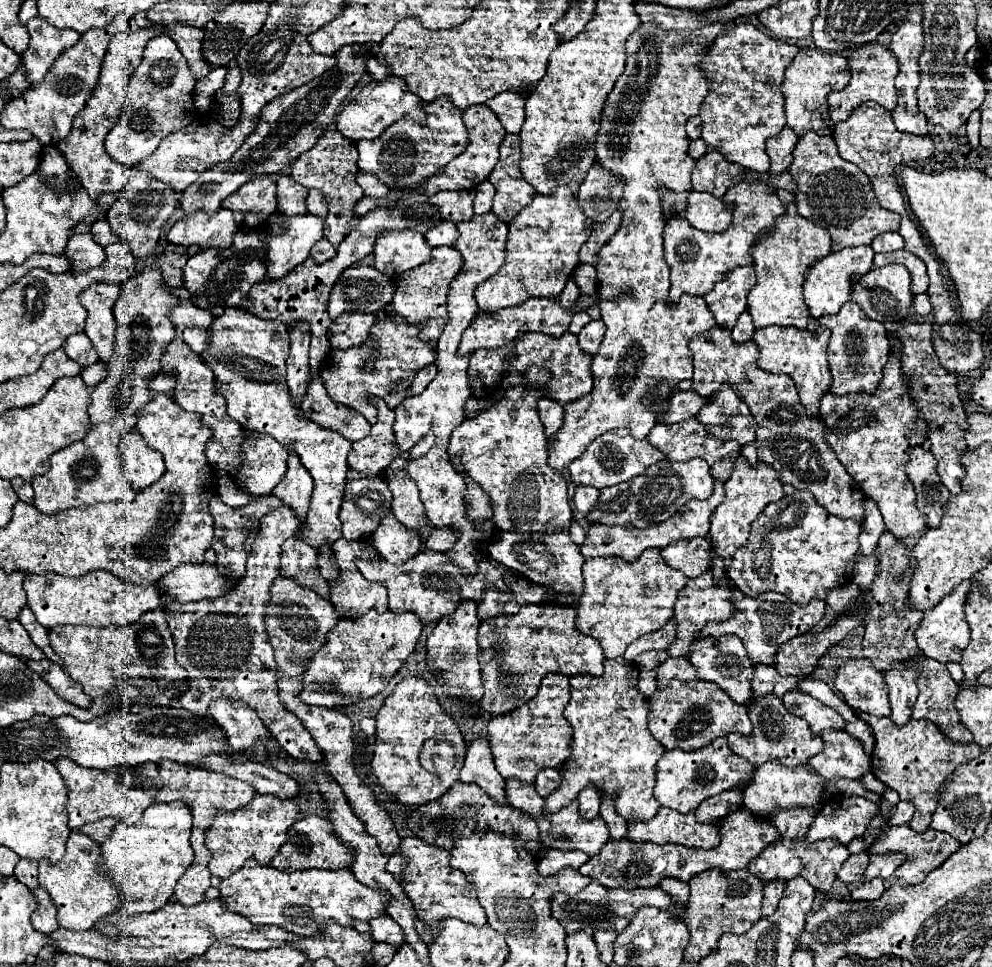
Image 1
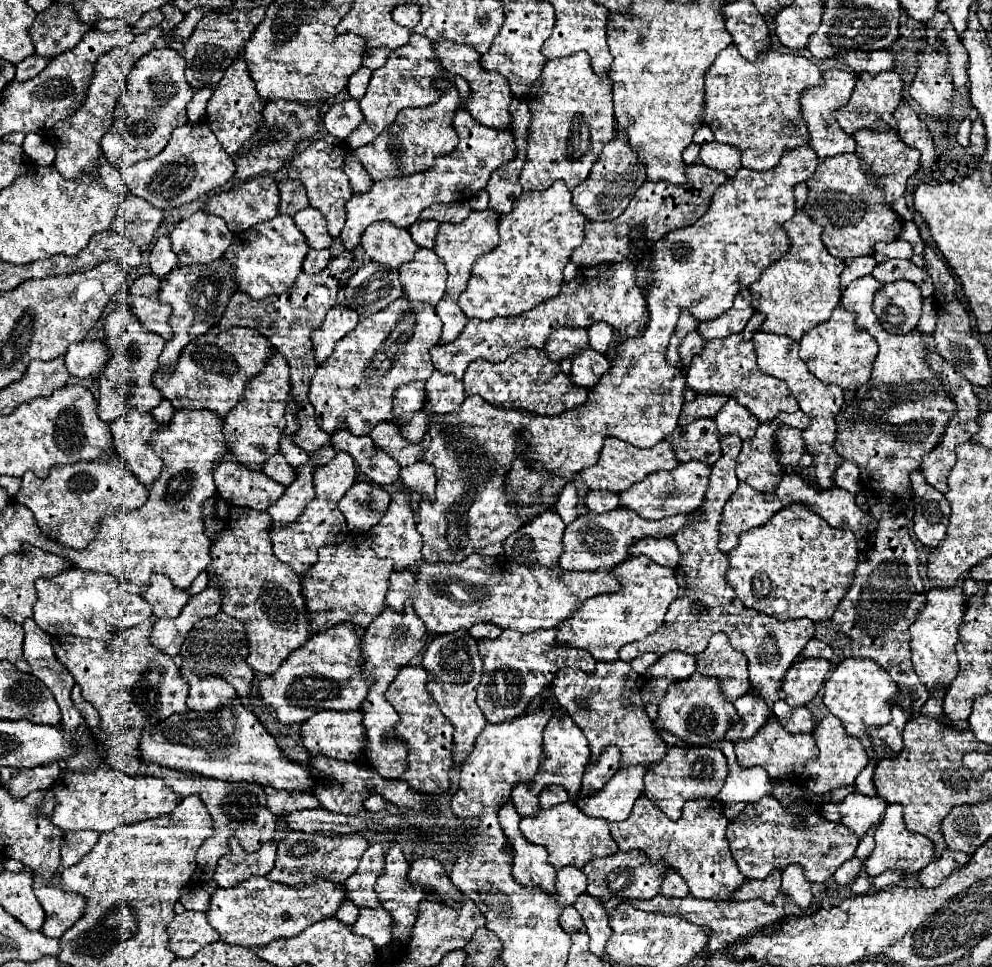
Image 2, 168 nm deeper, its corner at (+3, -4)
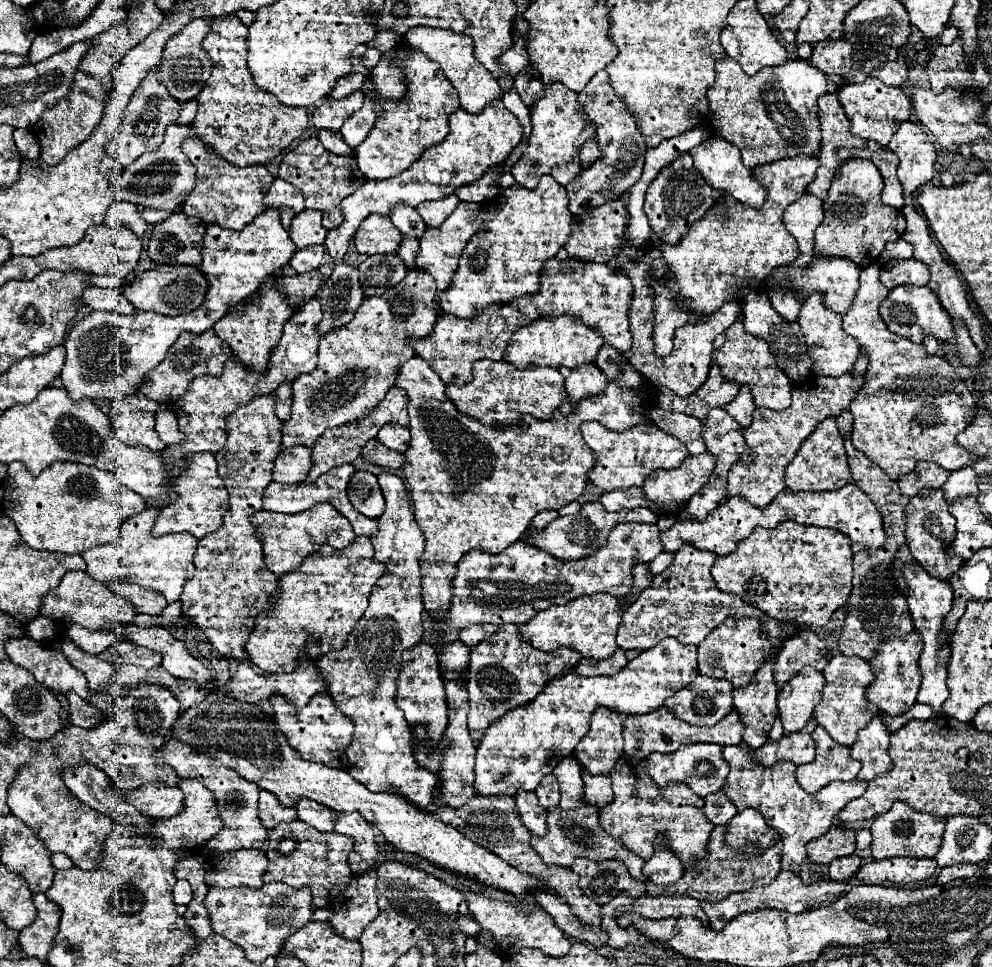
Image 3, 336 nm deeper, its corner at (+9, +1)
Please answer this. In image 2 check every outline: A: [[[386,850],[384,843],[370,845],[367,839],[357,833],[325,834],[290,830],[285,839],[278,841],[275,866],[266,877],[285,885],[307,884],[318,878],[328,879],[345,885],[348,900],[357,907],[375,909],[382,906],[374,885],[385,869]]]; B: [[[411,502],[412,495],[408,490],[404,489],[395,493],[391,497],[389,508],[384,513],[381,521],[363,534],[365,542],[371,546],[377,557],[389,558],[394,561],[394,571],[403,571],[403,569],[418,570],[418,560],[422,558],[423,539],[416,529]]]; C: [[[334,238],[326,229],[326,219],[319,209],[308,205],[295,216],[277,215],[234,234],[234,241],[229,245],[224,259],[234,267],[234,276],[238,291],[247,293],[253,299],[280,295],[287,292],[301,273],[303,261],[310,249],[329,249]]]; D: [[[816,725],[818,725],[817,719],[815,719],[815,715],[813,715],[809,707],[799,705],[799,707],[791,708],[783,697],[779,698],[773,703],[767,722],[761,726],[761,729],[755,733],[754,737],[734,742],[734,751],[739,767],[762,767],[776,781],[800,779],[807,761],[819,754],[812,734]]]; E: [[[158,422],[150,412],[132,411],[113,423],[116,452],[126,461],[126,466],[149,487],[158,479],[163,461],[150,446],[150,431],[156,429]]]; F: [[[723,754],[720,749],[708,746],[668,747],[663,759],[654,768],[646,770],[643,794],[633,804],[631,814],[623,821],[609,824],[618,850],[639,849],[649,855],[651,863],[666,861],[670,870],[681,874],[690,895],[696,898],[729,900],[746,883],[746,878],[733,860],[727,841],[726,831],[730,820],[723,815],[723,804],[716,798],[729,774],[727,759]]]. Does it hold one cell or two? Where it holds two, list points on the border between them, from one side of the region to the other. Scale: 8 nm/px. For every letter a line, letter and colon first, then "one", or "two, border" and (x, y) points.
A: two, border (370, 845), (362, 853), (355, 870), (344, 881), (345, 884)
B: one
C: two, border (293, 217), (294, 223), (302, 232), (310, 248)
D: two, border (771, 713), (790, 732), (809, 732), (811, 734)
E: one
F: two, border (643, 794), (672, 820), (680, 816), (682, 806), (688, 800), (715, 798)

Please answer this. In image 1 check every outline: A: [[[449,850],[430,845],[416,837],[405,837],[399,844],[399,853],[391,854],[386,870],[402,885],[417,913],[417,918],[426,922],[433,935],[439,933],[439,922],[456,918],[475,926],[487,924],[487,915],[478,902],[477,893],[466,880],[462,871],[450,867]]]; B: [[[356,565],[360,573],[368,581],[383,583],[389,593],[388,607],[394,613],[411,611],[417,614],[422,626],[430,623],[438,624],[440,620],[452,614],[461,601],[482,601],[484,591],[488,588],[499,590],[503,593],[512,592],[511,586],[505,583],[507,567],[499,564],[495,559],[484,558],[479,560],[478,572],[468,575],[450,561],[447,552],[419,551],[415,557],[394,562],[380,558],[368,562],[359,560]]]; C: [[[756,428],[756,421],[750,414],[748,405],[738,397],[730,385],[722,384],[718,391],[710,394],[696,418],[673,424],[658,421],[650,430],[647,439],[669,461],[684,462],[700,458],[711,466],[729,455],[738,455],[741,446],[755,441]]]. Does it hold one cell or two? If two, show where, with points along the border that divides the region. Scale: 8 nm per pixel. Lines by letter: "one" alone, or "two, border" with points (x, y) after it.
A: one
B: one
C: two, border (694, 419), (705, 428), (708, 434), (716, 439), (732, 439), (740, 446)

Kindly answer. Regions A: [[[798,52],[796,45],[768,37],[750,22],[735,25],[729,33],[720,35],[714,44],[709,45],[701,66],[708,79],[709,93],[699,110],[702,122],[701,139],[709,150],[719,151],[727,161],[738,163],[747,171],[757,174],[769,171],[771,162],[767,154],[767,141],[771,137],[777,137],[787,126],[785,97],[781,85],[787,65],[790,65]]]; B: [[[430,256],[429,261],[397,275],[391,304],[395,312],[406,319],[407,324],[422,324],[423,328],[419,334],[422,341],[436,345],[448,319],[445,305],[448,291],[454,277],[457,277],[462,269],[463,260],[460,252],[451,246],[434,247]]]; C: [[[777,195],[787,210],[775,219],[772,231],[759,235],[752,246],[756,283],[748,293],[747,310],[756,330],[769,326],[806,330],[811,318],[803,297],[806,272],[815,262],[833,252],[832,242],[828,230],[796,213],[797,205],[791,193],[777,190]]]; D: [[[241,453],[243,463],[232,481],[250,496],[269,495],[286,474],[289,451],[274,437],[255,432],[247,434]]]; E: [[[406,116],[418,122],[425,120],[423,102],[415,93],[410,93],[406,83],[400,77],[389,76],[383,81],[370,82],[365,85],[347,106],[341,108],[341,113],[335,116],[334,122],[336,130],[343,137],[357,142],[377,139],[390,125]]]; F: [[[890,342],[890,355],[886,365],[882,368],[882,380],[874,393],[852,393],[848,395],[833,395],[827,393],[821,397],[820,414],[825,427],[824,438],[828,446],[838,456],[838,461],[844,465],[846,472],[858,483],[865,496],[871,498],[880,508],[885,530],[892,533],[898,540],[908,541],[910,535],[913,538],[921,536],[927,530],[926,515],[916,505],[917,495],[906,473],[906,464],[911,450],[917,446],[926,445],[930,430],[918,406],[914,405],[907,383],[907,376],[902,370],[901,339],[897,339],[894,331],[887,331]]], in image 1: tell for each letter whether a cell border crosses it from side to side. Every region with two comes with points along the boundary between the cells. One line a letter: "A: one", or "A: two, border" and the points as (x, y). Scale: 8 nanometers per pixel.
A: one
B: one
C: one
D: one
E: one
F: one

